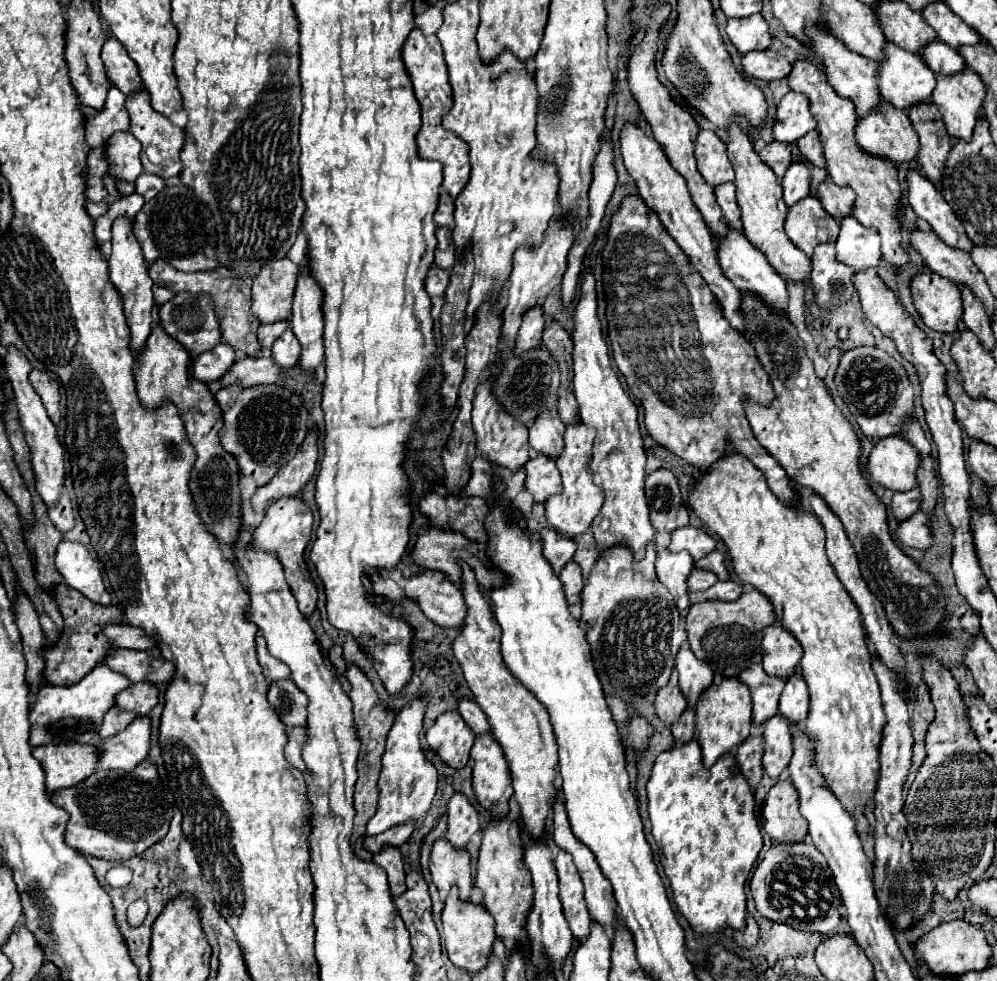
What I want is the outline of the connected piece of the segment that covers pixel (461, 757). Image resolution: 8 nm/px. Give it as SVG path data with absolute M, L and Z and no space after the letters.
M447 711L443 715L437 717L437 721L433 723L433 727L427 729L427 743L431 745L431 749L453 769L463 769L469 763L469 751L475 743L475 735L473 731L469 731L469 727L465 727L465 721L461 719L461 715L457 711Z

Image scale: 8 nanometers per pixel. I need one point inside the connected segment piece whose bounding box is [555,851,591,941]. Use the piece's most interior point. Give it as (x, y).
(570, 887)

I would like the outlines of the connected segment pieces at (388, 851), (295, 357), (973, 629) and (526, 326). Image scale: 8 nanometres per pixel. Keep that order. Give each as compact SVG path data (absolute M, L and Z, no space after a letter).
M385 847L381 849L373 861L383 867L389 875L389 887L391 887L391 895L399 897L401 893L405 893L405 867L403 867L403 855L399 851L399 847Z
M285 329L283 335L273 343L273 361L285 369L295 367L301 355L301 345L291 329Z
M969 609L963 617L961 617L961 627L971 633L971 635L977 635L981 631L981 623L979 623L979 615L975 609Z
M533 307L529 311L525 311L523 315L523 323L521 329L515 337L515 355L521 355L529 349L535 349L541 345L541 331L545 327L545 319L543 319L543 311L541 307Z

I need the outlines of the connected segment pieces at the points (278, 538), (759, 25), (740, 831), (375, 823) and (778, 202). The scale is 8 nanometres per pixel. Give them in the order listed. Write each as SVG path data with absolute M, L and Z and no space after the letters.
M281 497L277 499L265 513L261 525L253 533L253 547L275 551L283 563L285 569L289 569L289 587L299 603L299 611L309 617L315 611L317 605L317 587L311 579L311 573L307 569L307 563L303 559L305 547L311 539L311 527L313 527L313 513L299 497Z
M761 13L741 19L729 19L727 35L743 55L749 51L765 51L773 43L773 35Z
M697 739L681 743L655 759L651 781L647 783L649 817L653 837L661 847L661 865L669 877L677 909L697 933L715 933L723 927L745 927L745 883L763 847L761 829L755 817L755 797L747 779L729 751L717 759L713 767L703 765L703 755Z
M421 697L409 701L401 709L401 713L397 715L397 719L389 731L387 747L383 753L383 769L381 769L381 777L379 777L379 789L381 789L379 807L377 807L377 813L367 823L367 835L383 833L409 819L413 819L413 821L419 821L421 817L425 819L425 815L431 807L439 773L437 773L435 765L425 757L421 743L419 743L419 731L421 731L423 717L425 717L425 705L427 705L427 701Z
M737 125L729 127L727 133L729 133L727 151L729 151L731 165L735 169L737 203L741 209L741 221L743 221L743 231L745 231L747 239L751 241L751 245L755 249L759 249L767 257L769 265L783 279L795 281L795 283L809 281L811 259L801 249L797 249L783 231L783 223L787 217L787 205L783 201L783 189L781 189L777 175L773 175L773 171L769 167L765 167L765 163L761 163L759 155L753 151L753 143L747 137L747 133L743 133Z

